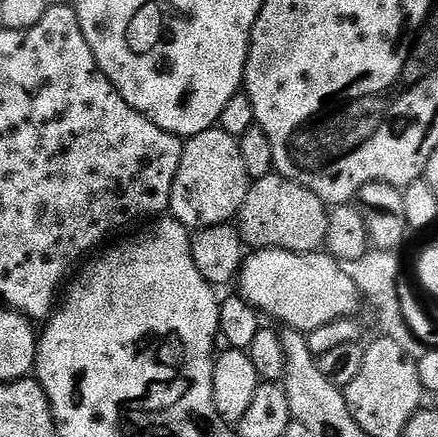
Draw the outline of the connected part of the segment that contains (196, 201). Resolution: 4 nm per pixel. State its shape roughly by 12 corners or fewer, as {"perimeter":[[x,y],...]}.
{"perimeter":[[186,137],[170,215],[230,224],[248,187],[238,139]]}

